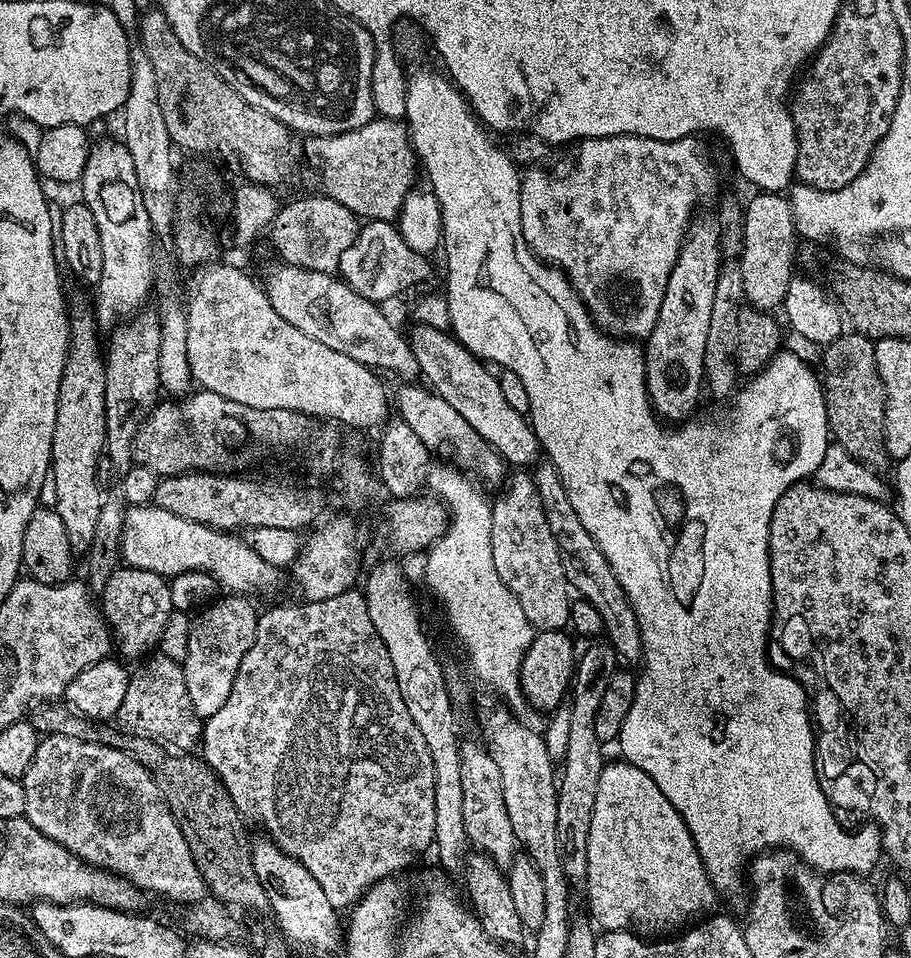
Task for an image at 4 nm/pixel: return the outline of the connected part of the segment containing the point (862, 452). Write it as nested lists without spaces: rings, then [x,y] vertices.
[[[848,330],[837,340],[827,344],[824,352],[824,401],[831,439],[844,447],[849,455],[875,470],[883,470],[890,464],[884,445],[886,422],[886,398],[884,383],[878,374],[876,345],[869,336]]]

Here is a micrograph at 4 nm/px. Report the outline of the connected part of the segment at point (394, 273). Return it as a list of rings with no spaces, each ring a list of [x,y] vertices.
[[[369,220],[357,231],[350,250],[342,254],[338,272],[343,281],[363,298],[385,302],[384,300],[394,299],[399,292],[422,283],[432,272],[428,261],[427,255],[412,250],[406,244],[393,221]]]

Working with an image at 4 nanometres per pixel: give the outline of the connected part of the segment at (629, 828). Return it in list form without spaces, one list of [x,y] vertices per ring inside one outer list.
[[[612,762],[605,763],[604,768],[601,770],[601,777],[598,779],[598,792],[594,799],[593,814],[590,815],[588,879],[586,885],[589,914],[587,913],[587,915],[590,917],[591,923],[595,925],[597,929],[603,930],[604,932],[633,931],[641,938],[668,938],[673,934],[679,933],[681,930],[687,929],[689,926],[695,925],[701,918],[707,917],[709,913],[715,909],[712,907],[716,904],[718,893],[716,889],[712,887],[710,878],[706,874],[704,863],[698,854],[698,850],[694,846],[694,838],[690,834],[686,822],[678,814],[678,810],[674,810],[674,806],[670,806],[666,794],[662,794],[662,790],[658,790],[654,778],[650,778],[638,766],[627,762],[619,763],[620,764],[612,764]]]

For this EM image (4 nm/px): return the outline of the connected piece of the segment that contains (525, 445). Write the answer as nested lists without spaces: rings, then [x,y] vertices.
[[[427,326],[417,329],[416,337],[412,336],[410,343],[414,356],[418,358],[418,366],[421,367],[423,383],[433,393],[450,402],[506,465],[516,470],[531,467],[539,459],[540,444],[529,417],[514,410],[506,402],[499,375],[485,361],[479,360],[473,352],[463,348],[454,338],[449,338],[441,329]]]

